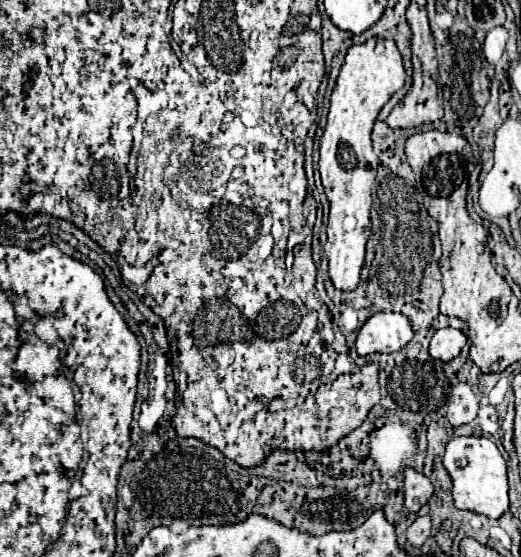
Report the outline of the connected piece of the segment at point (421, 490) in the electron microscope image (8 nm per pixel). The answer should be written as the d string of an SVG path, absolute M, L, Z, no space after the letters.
M411 467L405 469L403 483L405 483L403 485L405 509L411 511L411 513L417 513L419 507L425 505L429 501L429 497L433 495L433 485L431 485L431 481L423 473L419 473L419 471L411 469Z

